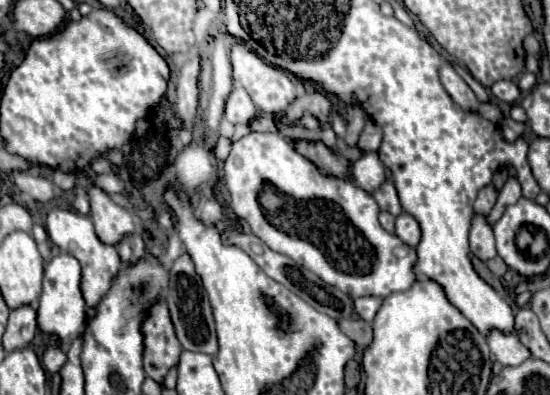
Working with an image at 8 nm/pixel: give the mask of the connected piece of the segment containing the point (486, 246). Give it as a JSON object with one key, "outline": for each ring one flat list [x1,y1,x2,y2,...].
{"outline":[[474,217,472,219,472,229,470,229,470,249,480,261,488,261,496,257,496,247,494,247,494,235,492,227,486,223,484,217]]}

